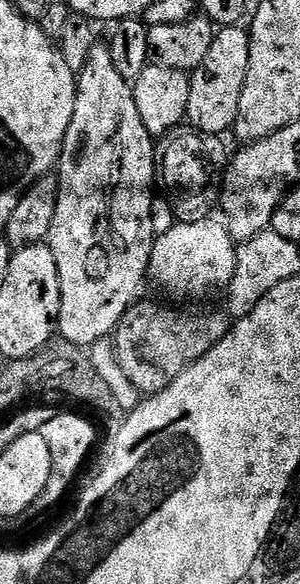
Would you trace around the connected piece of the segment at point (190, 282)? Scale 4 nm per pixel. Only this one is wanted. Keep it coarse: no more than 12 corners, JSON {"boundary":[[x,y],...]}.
{"boundary":[[177,222],[155,238],[149,280],[189,303],[235,279],[223,222]]}

